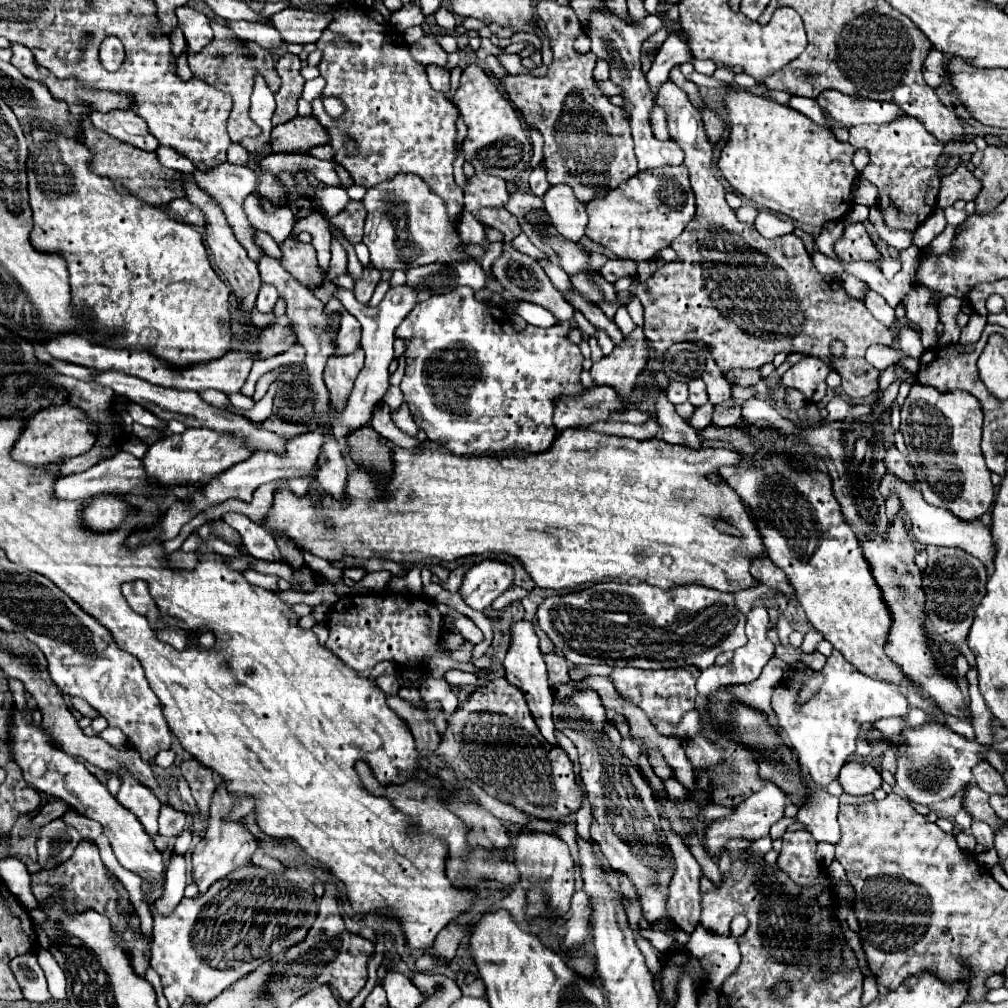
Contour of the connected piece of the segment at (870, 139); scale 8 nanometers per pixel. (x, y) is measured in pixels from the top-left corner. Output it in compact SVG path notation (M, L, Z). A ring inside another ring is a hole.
M910 116L882 126L850 128L848 142L856 150L864 148L870 154L870 162L862 168L860 176L878 188L878 208L890 230L916 232L936 208L942 176L952 174L960 166L960 158L950 156L948 164L938 170L938 158L944 154L944 144L928 134L926 128Z

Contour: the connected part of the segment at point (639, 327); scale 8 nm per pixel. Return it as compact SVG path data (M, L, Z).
M634 300L626 308L636 324L636 330L620 344L616 344L614 352L610 356L604 356L590 370L596 384L610 386L620 396L628 396L634 390L638 376L648 362L648 344L643 332L643 306Z

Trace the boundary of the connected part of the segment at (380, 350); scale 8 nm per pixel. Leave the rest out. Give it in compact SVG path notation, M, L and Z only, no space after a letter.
M406 284L392 286L378 306L360 304L354 298L354 294L346 288L338 288L334 292L334 298L338 298L342 302L342 306L346 308L346 312L350 312L362 324L362 350L366 352L366 364L354 382L350 400L346 402L346 410L330 416L330 432L334 432L334 436L338 436L338 438L346 438L346 436L350 436L350 432L356 432L358 428L364 428L366 424L370 424L376 404L382 402L382 398L390 386L388 384L388 366L394 358L394 350L392 350L394 330L414 310L414 306L418 304L418 298L416 298L414 288L410 288Z

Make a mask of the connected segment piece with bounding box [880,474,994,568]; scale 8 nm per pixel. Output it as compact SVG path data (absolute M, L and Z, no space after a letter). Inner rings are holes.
M892 474L884 476L884 480L880 484L880 492L882 492L882 496L888 496L890 492L896 492L900 496L902 510L908 514L908 518L912 522L912 532L918 538L918 542L922 542L922 544L934 544L934 546L956 546L956 548L962 548L964 552L970 552L984 566L988 566L988 568L992 566L992 560L994 560L994 542L990 540L990 526L982 524L980 520L962 522L956 516L952 516L946 508L930 506L928 502L922 500L922 494L918 490L910 488L910 484L898 480Z

